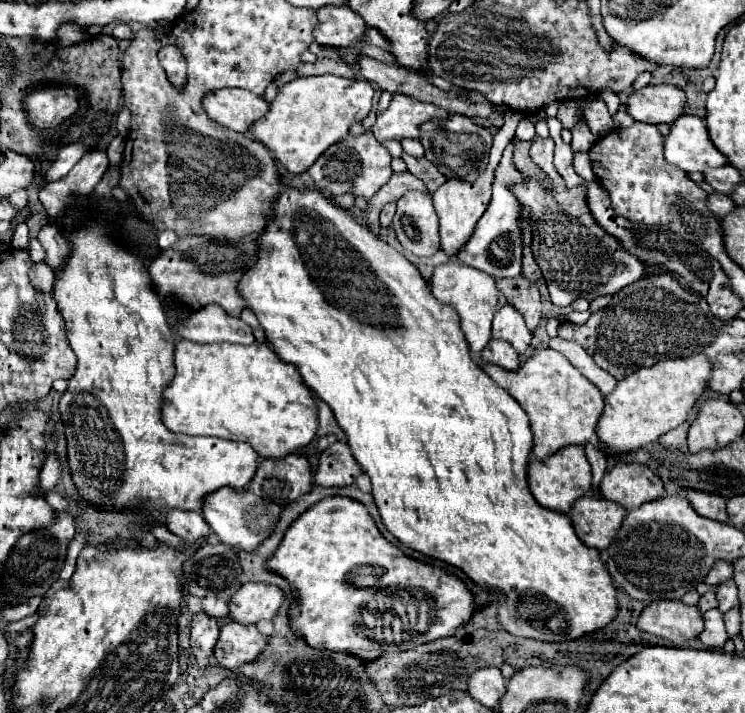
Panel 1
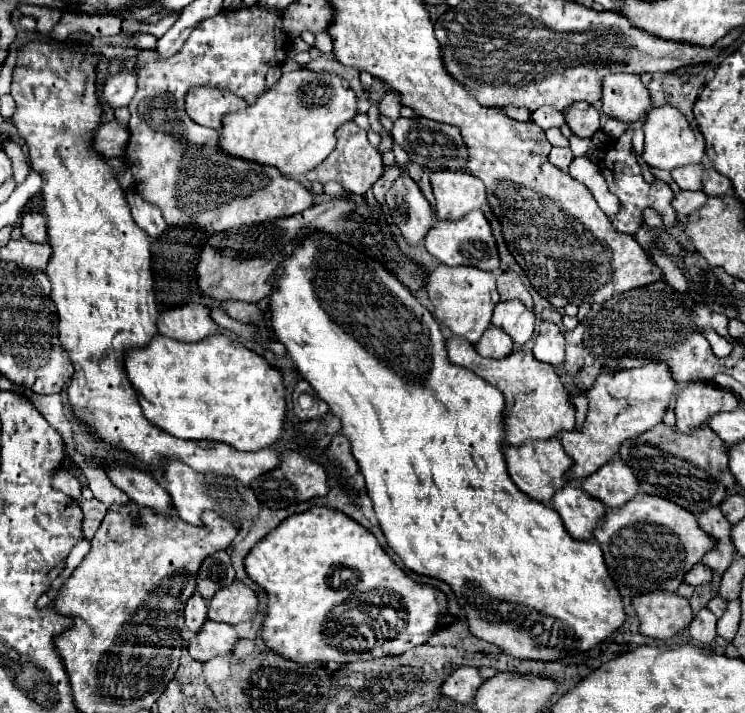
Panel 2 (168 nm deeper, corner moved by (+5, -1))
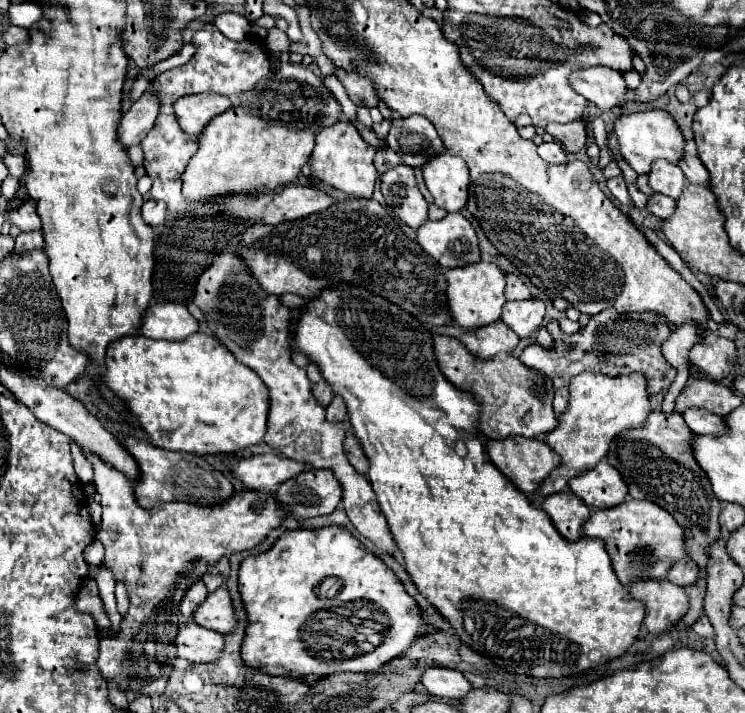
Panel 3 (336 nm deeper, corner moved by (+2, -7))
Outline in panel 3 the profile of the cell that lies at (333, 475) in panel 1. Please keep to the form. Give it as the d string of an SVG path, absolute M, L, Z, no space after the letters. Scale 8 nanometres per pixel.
M348 434L348 436L346 436L346 440L344 440L344 452L346 452L346 456L348 456L348 462L350 462L360 474L366 474L366 472L368 472L370 462L368 462L368 458L366 458L366 454L364 454L364 450L362 450L362 446L360 446L360 442L356 440L354 434Z

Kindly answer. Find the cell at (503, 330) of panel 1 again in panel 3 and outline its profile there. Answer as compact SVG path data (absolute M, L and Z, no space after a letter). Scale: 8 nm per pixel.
M538 298L506 302L502 308L502 320L520 336L526 338L542 326L544 320L544 302Z

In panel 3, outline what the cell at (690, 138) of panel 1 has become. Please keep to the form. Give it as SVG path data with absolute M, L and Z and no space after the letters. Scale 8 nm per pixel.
M644 110L644 112L634 112L634 114L622 114L614 122L614 132L618 138L618 150L620 156L630 164L630 168L636 174L648 174L652 160L664 158L672 164L678 164L678 160L684 154L684 138L676 122L668 112L662 110Z

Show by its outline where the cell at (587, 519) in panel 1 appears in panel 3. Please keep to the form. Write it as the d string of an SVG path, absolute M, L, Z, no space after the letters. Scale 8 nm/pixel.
M570 490L544 498L542 510L550 516L554 528L570 542L580 538L584 520L588 520L590 516L586 504L582 504L576 496L572 496Z

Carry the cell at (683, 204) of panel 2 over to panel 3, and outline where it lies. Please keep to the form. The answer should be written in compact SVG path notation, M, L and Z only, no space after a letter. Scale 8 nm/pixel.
M662 194L648 196L648 202L646 202L648 214L654 214L658 218L666 218L666 214L672 214L674 212L672 208L674 208L674 200L672 198L662 196Z

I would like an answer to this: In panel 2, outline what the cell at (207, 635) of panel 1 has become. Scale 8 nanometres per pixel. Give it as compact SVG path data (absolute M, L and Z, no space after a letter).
M195 592L185 604L185 624L193 634L197 634L197 630L201 630L205 620L207 620L207 602L201 598L201 594Z

